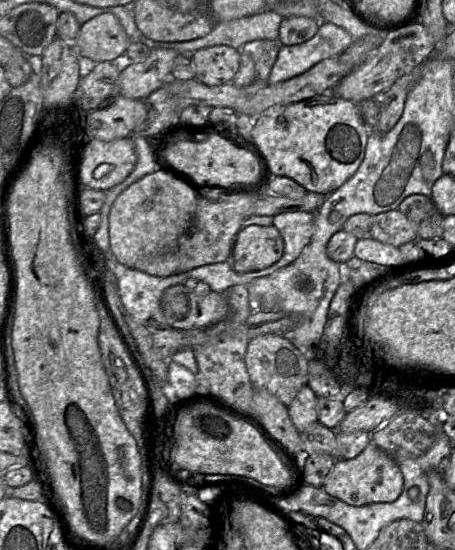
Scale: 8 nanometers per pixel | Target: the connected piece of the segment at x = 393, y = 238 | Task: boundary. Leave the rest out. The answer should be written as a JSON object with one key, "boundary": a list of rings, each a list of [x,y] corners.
{"boundary":[[[398,209],[374,216],[370,237],[383,244],[389,244],[397,248],[418,238],[412,222]]]}

